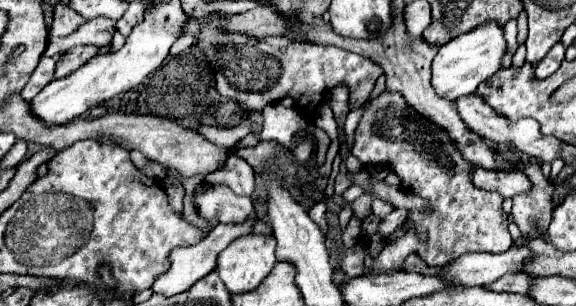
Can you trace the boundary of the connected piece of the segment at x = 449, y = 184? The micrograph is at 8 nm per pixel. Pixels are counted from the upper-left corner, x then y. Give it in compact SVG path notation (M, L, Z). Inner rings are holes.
M384 90L364 110L364 116L356 128L352 154L362 164L388 166L402 178L402 186L406 190L430 200L432 206L432 212L408 212L408 220L414 224L414 230L388 244L376 260L368 260L366 264L370 266L370 272L378 274L398 270L410 252L420 252L422 260L436 268L468 252L496 254L506 252L512 246L506 212L502 210L502 196L498 192L472 186L468 172L472 172L474 164L468 164L460 156L454 142L448 140L448 134L444 134L442 128L434 126L430 120L424 120L424 116L416 116L416 112L408 108L406 100L398 92ZM420 232L428 236L426 242L418 240L416 234Z

